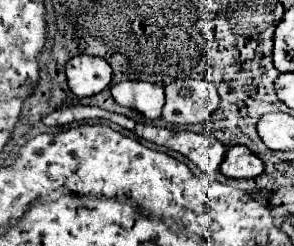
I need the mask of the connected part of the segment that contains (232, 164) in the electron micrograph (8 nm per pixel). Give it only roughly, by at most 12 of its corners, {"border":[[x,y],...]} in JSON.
{"border":[[231,146],[219,170],[257,178],[263,162],[247,146]]}

